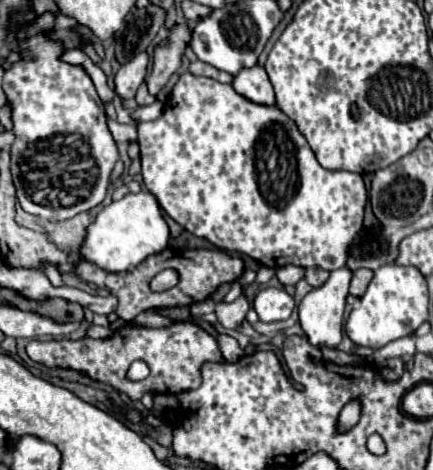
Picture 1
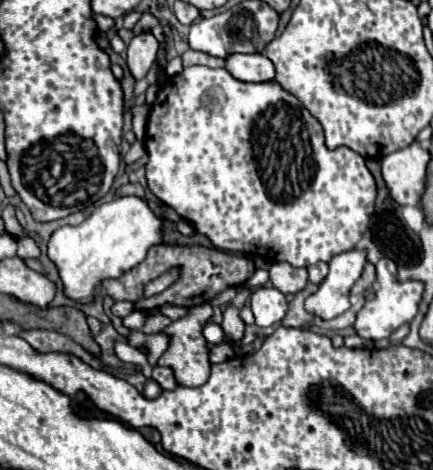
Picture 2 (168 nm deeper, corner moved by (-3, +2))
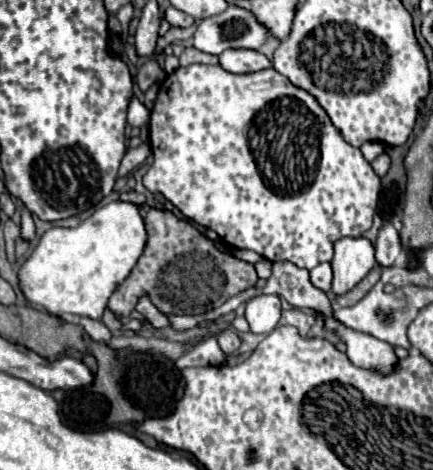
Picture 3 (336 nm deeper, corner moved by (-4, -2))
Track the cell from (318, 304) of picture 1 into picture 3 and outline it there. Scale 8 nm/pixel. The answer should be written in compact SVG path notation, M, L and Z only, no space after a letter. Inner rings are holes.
M346 238L334 244L332 258L332 292L336 296L350 292L372 268L374 268L374 246L366 238Z

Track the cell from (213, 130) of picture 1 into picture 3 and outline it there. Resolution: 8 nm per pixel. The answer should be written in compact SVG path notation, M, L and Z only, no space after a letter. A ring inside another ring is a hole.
M192 64L186 68L178 68L176 72L166 76L166 80L160 86L162 88L158 92L156 104L150 114L150 146L152 146L154 162L142 182L152 194L160 192L166 200L170 200L184 214L184 218L204 228L214 230L232 248L254 250L270 262L288 260L306 270L312 270L314 266L322 262L330 262L336 240L360 238L372 226L372 218L376 214L376 204L378 204L378 194L380 194L380 178L376 176L372 166L364 160L362 152L350 146L348 142L344 142L342 134L334 128L334 124L330 124L330 118L320 108L320 104L314 100L314 96L310 96L308 92L302 92L300 88L294 88L294 84L290 84L290 80L286 80L274 68L266 68L262 72L252 72L252 74L230 74L222 66ZM252 120L254 120L254 158L252 158L252 138L250 138Z

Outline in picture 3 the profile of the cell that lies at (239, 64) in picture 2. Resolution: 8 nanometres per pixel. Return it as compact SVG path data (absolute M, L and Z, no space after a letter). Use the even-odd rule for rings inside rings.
M226 50L220 56L220 66L232 74L250 74L270 68L272 62L256 50Z

